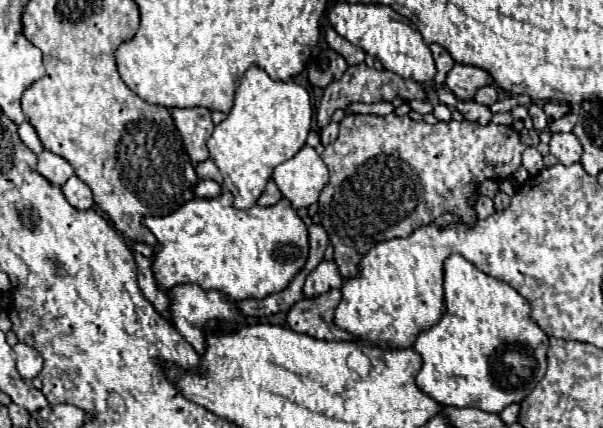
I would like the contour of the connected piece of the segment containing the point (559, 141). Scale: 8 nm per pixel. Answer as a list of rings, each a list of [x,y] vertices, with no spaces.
[[[555,133],[549,141],[549,147],[563,165],[573,165],[581,159],[581,143],[573,133]]]

